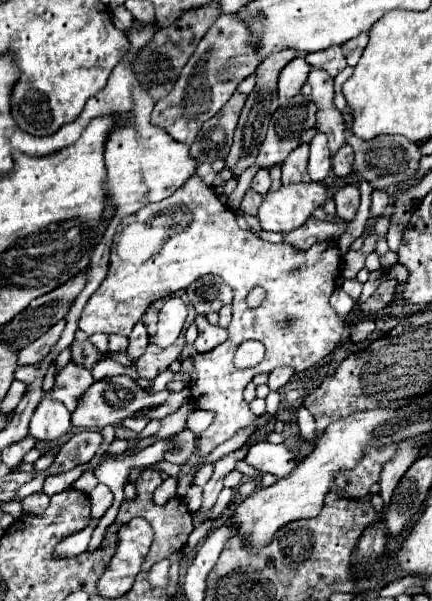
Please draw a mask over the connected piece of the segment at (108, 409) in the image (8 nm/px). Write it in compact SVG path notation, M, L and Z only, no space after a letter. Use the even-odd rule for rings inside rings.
M111 376L111 378L103 378L91 384L91 388L87 388L87 392L79 398L77 408L71 414L73 426L79 428L87 428L87 430L95 430L95 428L103 428L107 424L117 424L119 420L133 416L135 412L139 412L141 408L149 406L149 394L139 388L129 376Z

